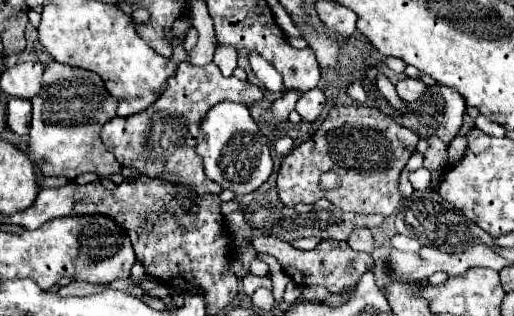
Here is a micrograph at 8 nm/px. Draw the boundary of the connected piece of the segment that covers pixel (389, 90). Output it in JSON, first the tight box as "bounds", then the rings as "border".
{"bounds":[374,70,406,112],"border":[[[380,70],[380,74],[376,76],[374,84],[376,84],[376,88],[382,92],[382,96],[390,102],[390,106],[392,106],[396,112],[404,112],[404,110],[406,110],[404,102],[400,100],[400,96],[398,96],[398,94],[396,94],[396,90],[394,90],[394,84],[384,76],[384,72],[382,72],[382,70]]]}

